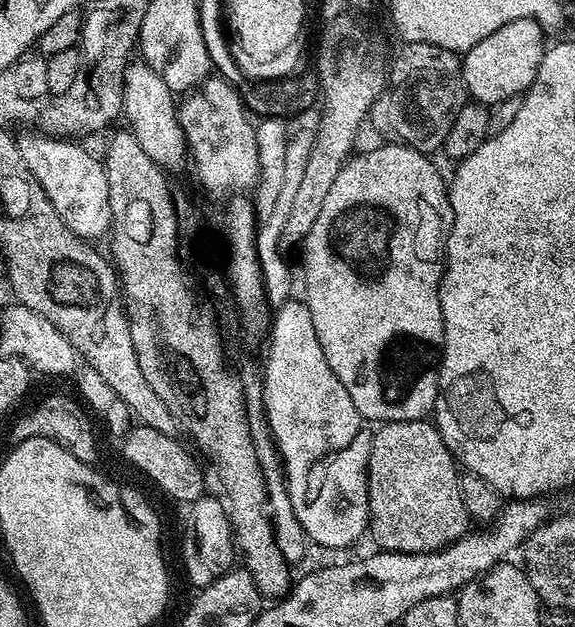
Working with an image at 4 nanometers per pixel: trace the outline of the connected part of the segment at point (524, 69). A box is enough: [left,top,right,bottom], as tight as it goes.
[463,19,546,107]

